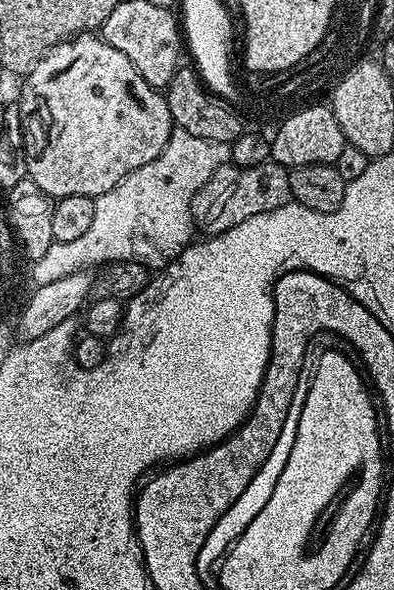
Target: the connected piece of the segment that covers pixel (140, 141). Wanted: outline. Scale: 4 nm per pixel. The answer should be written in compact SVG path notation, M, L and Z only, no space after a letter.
M94 32L80 33L54 45L22 81L23 94L17 104L25 139L27 176L52 199L69 195L99 197L133 171L145 167L145 163L153 163L165 151L165 143L169 143L173 122L166 96L149 87L137 75L137 67Z

